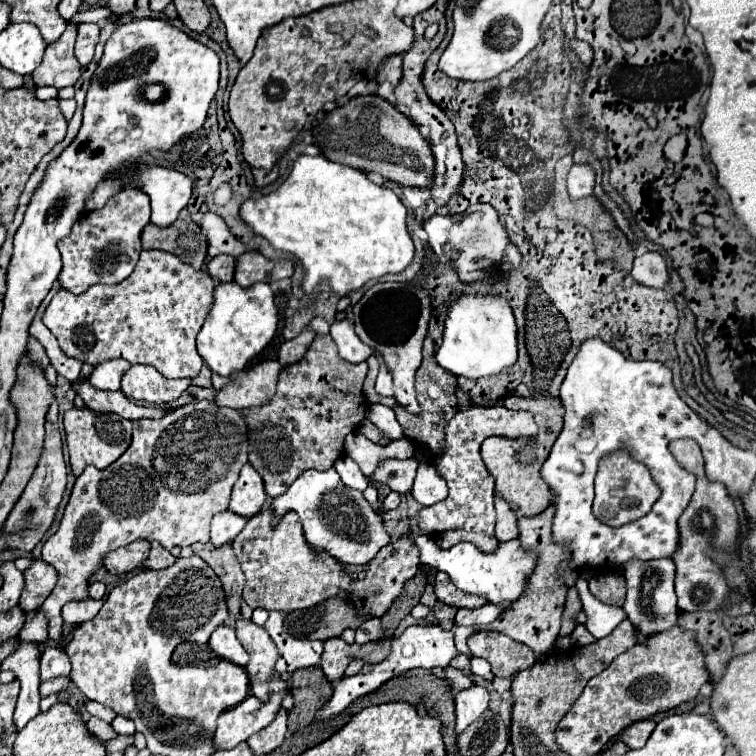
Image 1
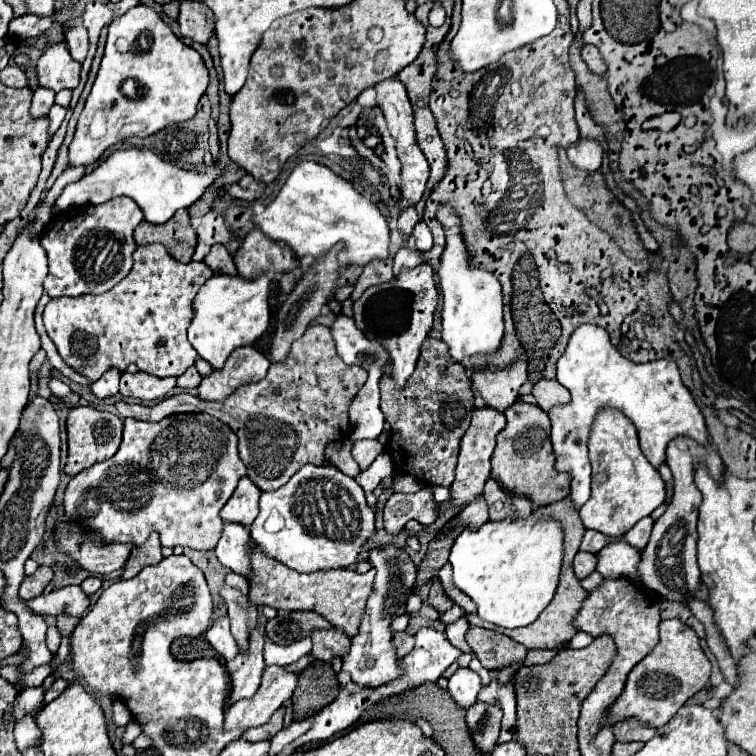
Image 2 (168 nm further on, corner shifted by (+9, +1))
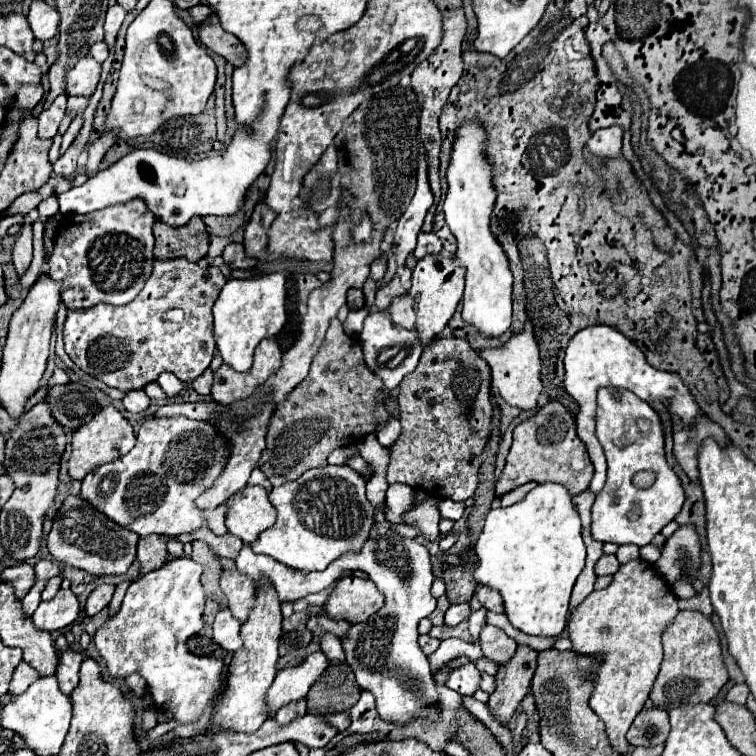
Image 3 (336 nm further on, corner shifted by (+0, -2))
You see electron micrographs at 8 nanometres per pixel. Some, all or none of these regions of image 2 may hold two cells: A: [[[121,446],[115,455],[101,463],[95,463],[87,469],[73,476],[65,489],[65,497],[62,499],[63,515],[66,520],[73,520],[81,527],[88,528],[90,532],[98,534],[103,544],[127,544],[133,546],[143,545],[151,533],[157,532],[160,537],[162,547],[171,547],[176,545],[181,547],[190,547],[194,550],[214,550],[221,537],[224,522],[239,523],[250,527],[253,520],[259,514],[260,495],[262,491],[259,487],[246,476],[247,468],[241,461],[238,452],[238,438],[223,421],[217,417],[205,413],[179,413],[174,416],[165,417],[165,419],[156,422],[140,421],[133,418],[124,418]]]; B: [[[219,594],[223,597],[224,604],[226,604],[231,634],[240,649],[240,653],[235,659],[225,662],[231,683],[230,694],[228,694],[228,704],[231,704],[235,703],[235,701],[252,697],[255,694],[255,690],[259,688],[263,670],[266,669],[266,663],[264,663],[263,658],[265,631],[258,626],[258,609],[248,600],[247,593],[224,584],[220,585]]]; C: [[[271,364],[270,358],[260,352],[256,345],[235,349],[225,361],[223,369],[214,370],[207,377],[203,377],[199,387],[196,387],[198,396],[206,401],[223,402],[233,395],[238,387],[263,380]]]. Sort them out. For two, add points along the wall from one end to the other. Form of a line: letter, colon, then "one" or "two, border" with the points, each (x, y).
A: two, border (245, 476), (237, 482), (234, 491), (220, 509), (219, 515), (223, 522)
B: two, border (258, 627), (254, 627), (249, 632), (247, 649), (240, 652)
C: one

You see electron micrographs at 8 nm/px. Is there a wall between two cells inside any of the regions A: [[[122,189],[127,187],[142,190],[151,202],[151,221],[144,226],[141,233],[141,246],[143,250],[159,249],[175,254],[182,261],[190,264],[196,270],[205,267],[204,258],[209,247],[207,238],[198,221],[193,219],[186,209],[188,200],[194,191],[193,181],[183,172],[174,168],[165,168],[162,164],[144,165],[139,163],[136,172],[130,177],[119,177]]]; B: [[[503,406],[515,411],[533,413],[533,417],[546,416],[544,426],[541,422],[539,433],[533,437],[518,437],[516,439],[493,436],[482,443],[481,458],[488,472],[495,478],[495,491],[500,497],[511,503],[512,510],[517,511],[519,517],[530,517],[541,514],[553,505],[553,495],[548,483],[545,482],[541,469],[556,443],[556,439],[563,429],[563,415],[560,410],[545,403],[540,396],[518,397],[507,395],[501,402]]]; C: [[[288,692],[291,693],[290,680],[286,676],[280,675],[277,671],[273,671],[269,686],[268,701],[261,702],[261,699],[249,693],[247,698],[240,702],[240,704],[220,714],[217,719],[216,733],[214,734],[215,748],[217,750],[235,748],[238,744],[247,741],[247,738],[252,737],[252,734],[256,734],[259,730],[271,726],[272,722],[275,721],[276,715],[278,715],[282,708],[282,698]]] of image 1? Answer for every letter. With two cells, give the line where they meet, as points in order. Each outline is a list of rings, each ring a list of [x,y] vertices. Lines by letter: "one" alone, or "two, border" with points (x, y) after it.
A: two, border (185, 208), (178, 213), (170, 225), (157, 225), (151, 220)
B: one
C: one

